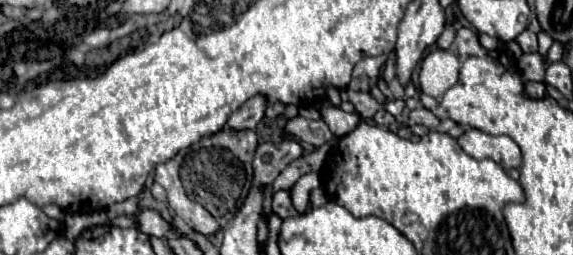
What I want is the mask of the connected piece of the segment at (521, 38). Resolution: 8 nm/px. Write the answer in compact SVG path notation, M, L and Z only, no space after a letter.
M531 30L521 32L521 34L517 36L517 42L519 42L521 50L523 50L523 52L527 52L527 54L531 54L531 52L537 52L537 50L539 50L539 46L537 46L537 36L535 36Z

